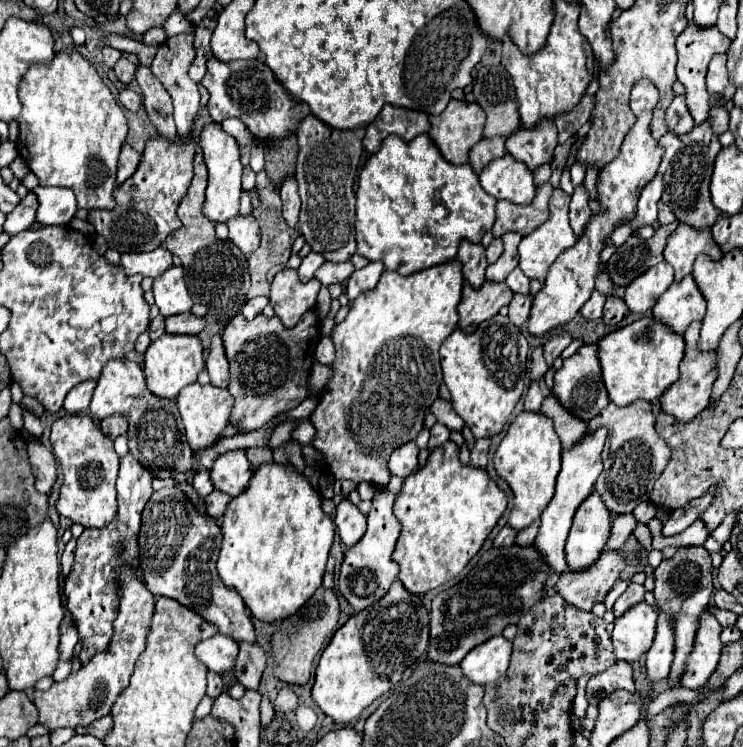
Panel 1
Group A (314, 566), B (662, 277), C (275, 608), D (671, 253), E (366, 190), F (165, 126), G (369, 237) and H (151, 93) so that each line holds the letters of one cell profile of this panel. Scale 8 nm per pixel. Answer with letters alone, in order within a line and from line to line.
A C
B
D
E G
F H

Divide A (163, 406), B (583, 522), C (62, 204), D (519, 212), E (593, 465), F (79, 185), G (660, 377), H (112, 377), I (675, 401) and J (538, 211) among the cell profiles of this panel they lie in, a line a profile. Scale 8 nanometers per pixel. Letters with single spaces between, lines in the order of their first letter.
A H
B
C
D J
E
F
G
I

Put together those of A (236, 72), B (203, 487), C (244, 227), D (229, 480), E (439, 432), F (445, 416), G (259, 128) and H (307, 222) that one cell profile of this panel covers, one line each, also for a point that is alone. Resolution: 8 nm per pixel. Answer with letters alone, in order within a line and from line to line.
A G
B
C
D
E
F
H

